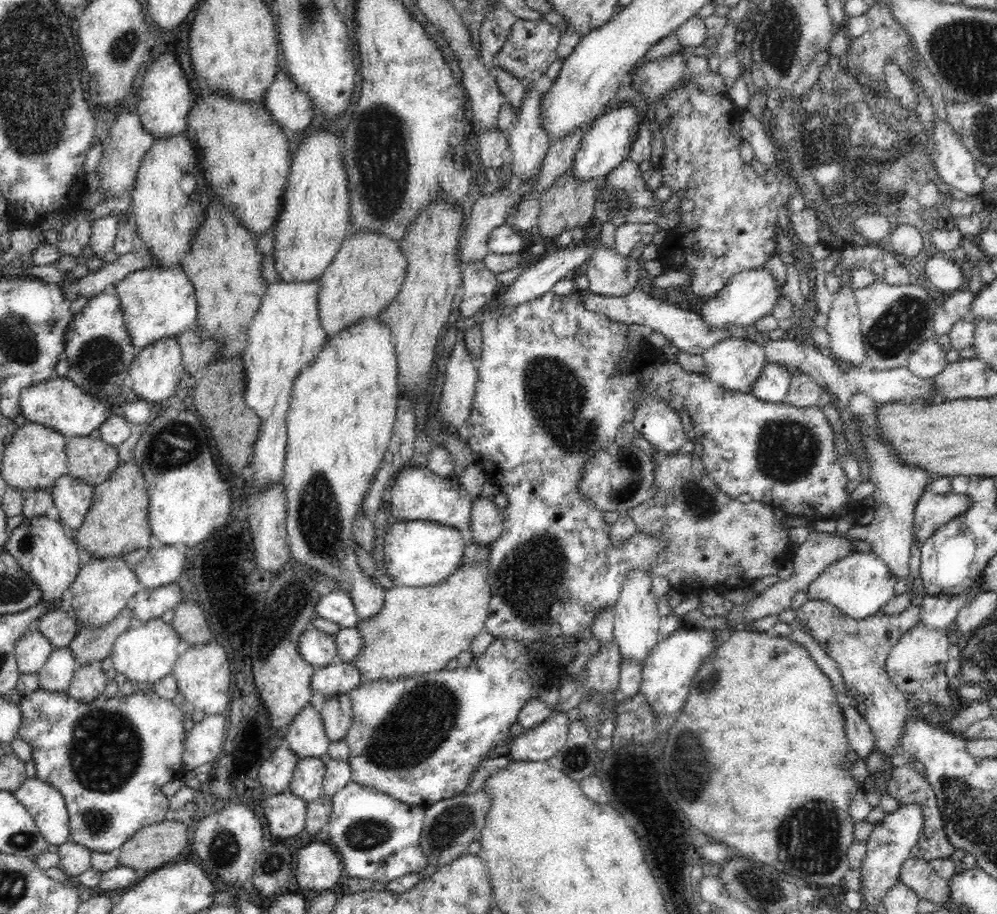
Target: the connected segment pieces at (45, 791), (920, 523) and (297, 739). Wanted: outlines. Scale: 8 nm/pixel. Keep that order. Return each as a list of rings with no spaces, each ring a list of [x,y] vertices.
[[[38,777],[27,780],[15,791],[16,800],[27,808],[48,844],[60,846],[71,838],[67,805],[60,790]]]
[[[926,489],[914,509],[913,533],[917,545],[921,547],[936,529],[964,514],[970,508],[971,498],[972,496],[952,491],[937,495]]]
[[[310,704],[297,713],[284,733],[289,748],[299,758],[322,756],[330,744],[321,715]]]

